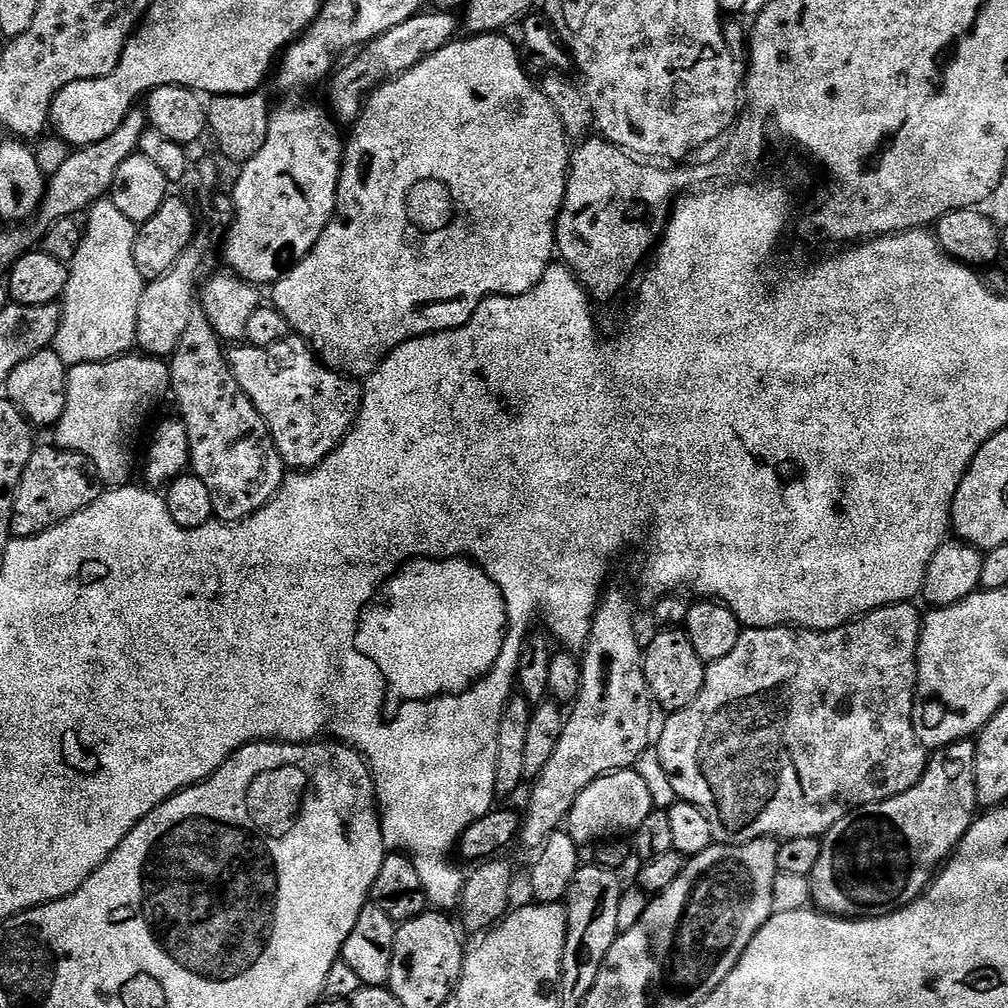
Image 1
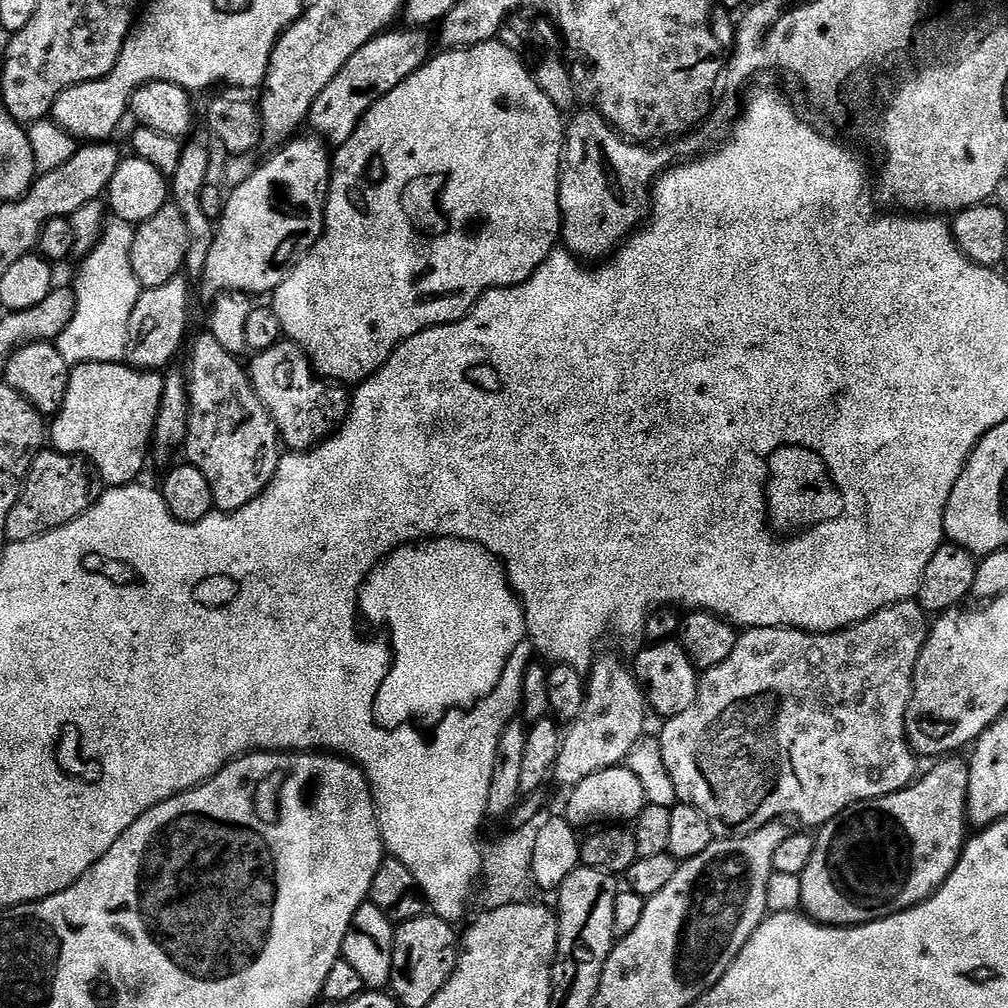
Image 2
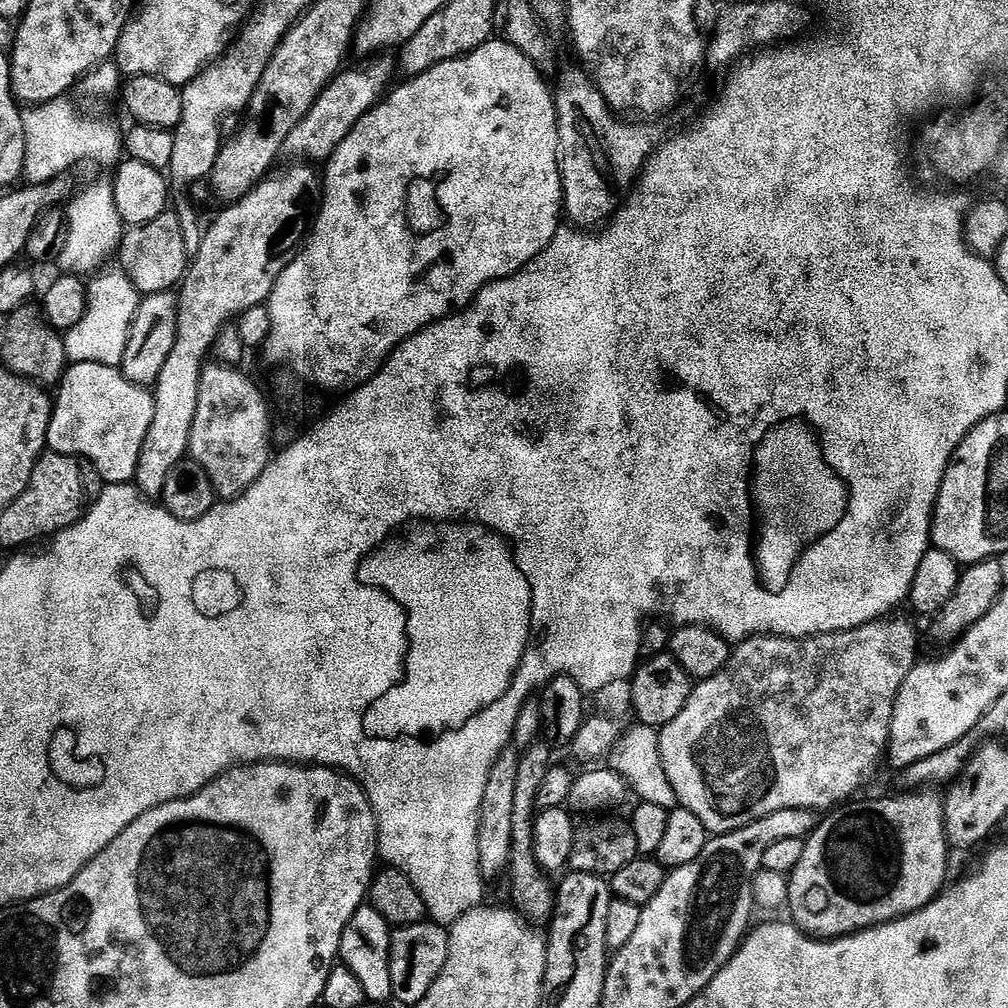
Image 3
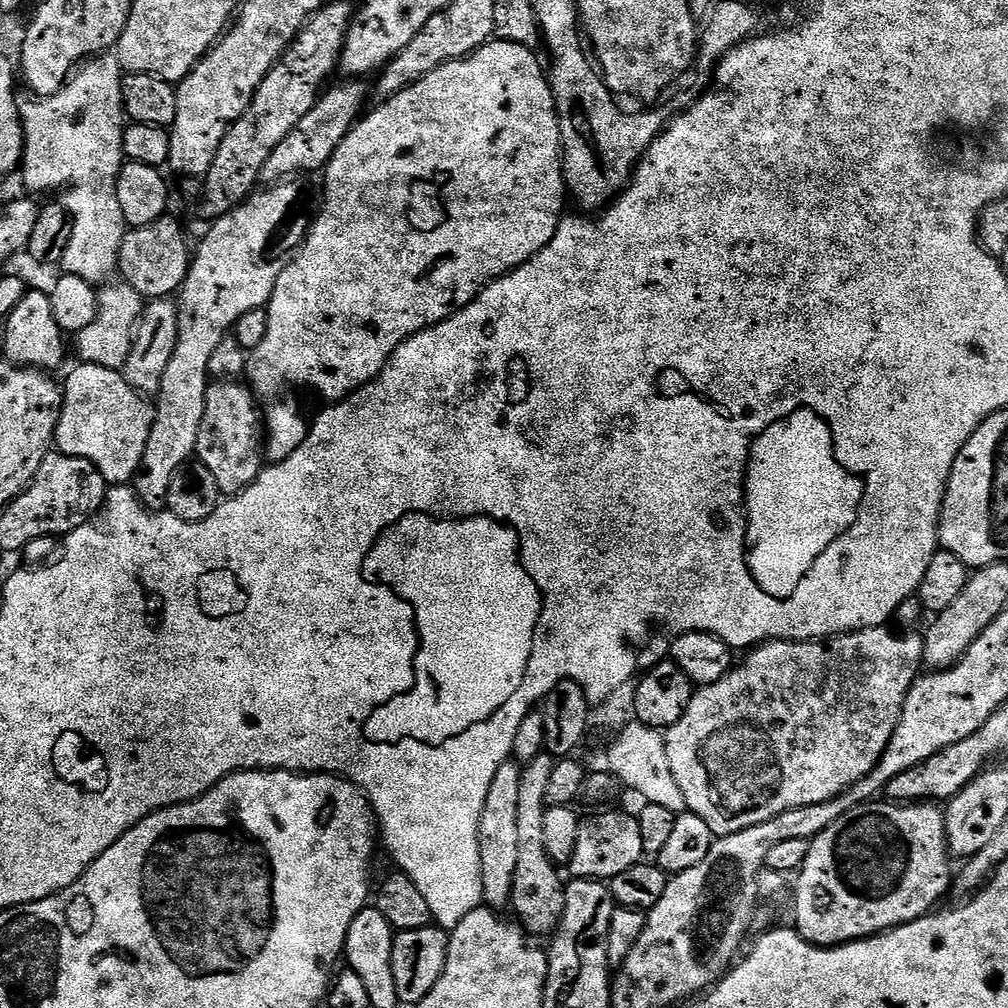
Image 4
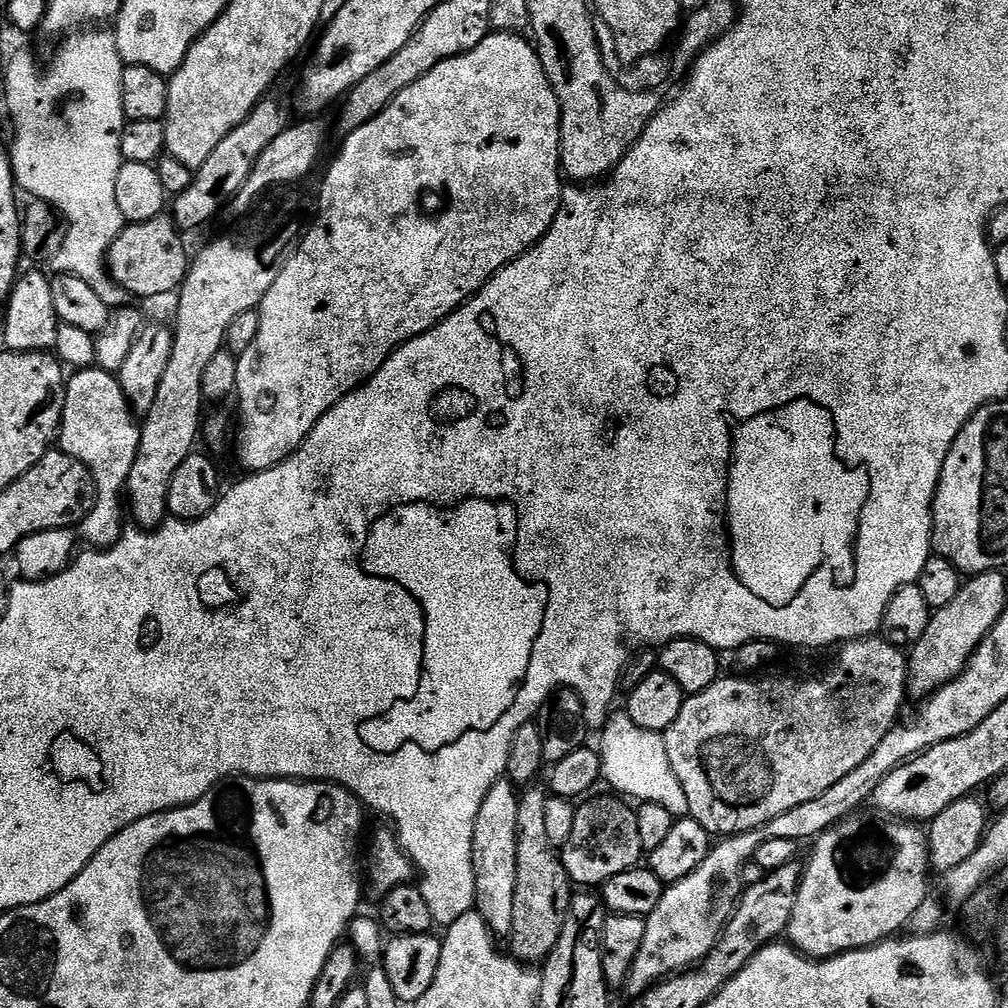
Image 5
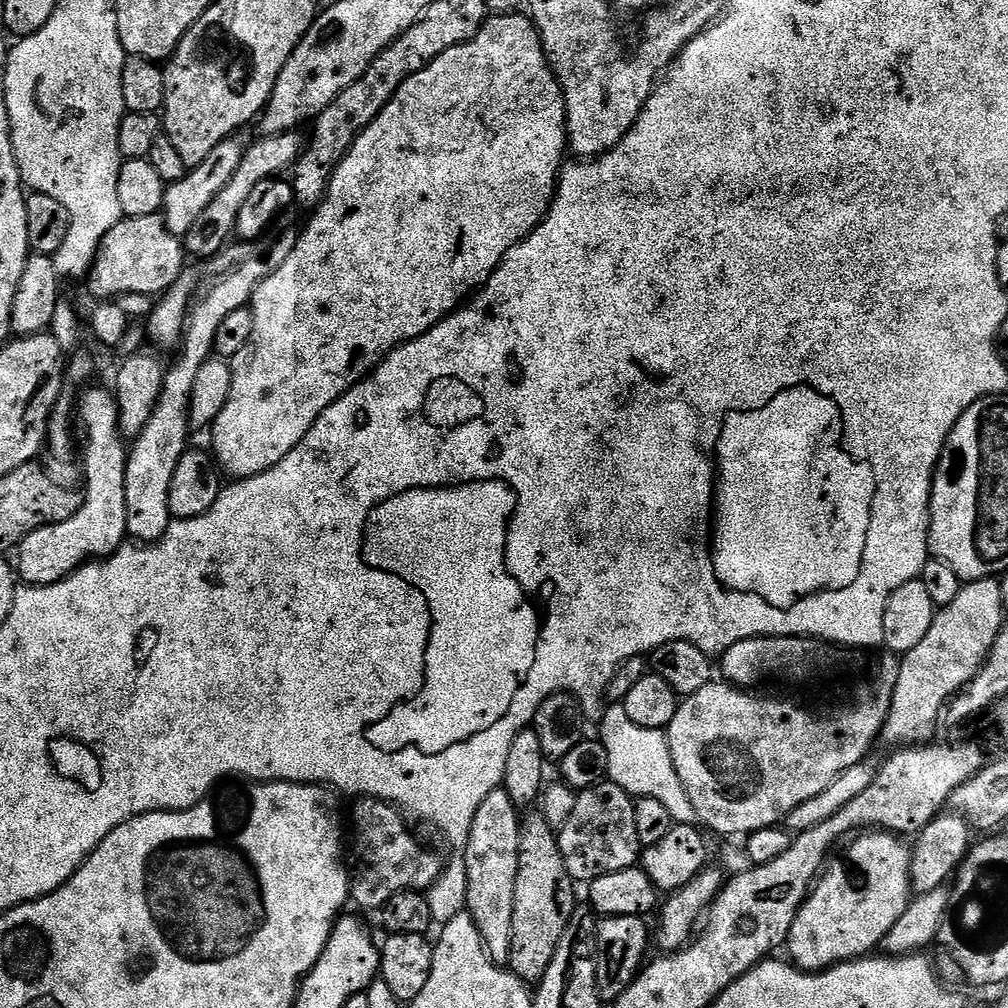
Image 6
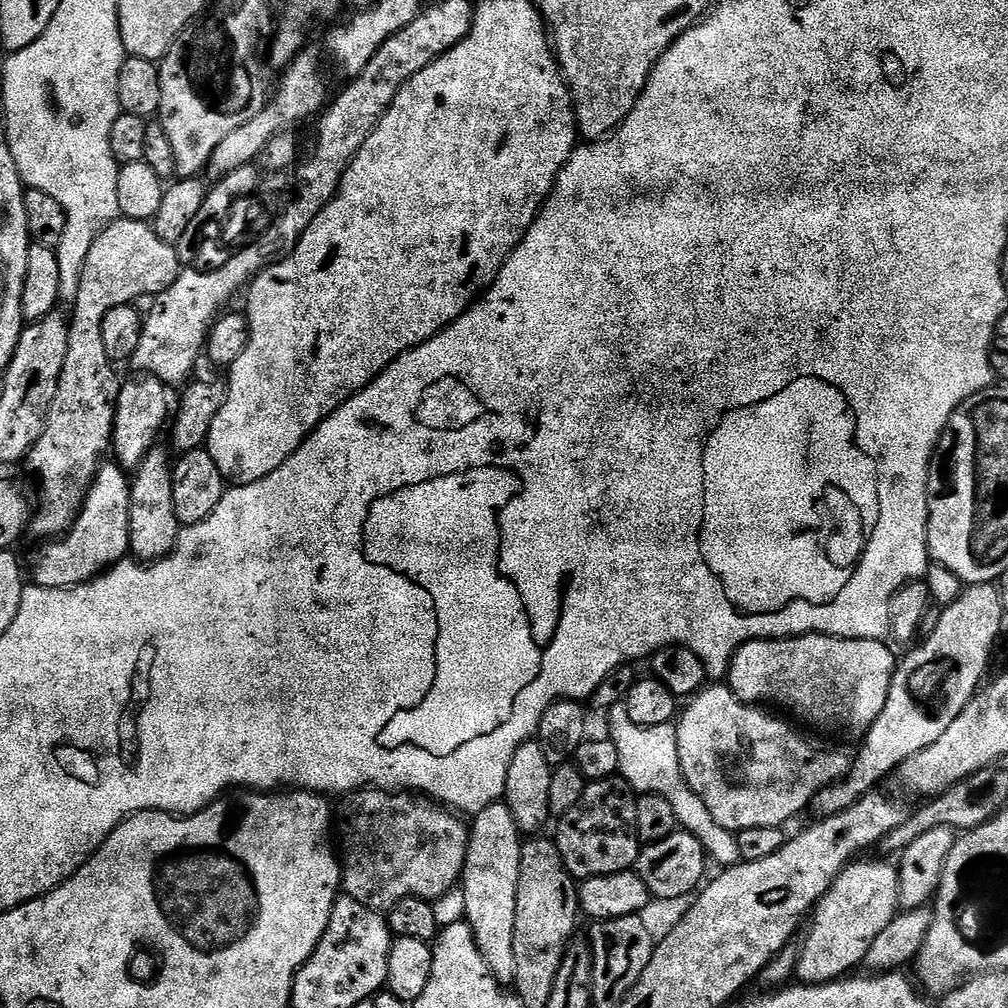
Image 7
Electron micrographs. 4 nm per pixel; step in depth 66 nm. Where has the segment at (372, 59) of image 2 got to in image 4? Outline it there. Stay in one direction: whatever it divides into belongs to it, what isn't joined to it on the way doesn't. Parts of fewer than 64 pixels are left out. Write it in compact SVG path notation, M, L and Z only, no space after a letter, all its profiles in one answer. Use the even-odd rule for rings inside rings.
M348 78L343 82L345 84L340 84L337 88L329 87L312 107L310 114L306 114L306 118L302 118L302 122L298 122L298 126L294 126L294 130L290 130L286 138L282 138L282 143L275 148L274 154L266 158L266 166L262 166L260 175L265 185L271 186L277 182L287 181L295 177L292 176L295 172L319 173L328 167L334 150L338 150L352 125L361 119L365 111L364 99L370 96L369 85L367 88L363 79Z

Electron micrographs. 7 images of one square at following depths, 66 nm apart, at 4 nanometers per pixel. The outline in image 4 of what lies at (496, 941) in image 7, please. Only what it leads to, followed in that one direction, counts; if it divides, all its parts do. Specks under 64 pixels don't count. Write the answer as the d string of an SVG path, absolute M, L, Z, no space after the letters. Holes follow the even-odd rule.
M508 759L498 766L494 782L490 782L490 794L486 794L486 806L482 806L482 818L478 826L478 854L482 858L482 894L484 904L493 910L504 910L512 902L514 870L518 866L518 786L521 765Z

